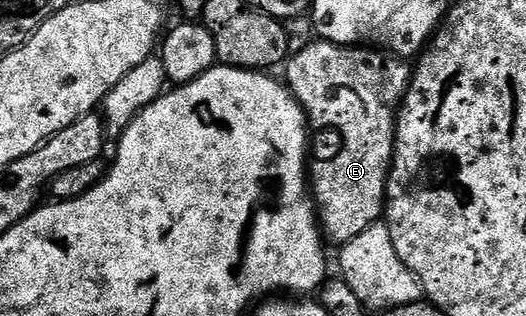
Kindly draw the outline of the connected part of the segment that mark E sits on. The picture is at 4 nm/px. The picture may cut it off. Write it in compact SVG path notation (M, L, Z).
M312 39L309 45L304 45L300 50L293 52L287 58L286 70L288 78L286 84L292 90L292 96L299 101L307 116L308 123L313 134L328 133L328 145L332 148L329 157L320 157L310 165L310 188L318 210L318 220L322 226L322 232L329 242L343 243L354 239L366 227L377 224L386 213L386 194L388 191L388 171L392 168L392 153L396 150L396 119L398 110L408 93L408 84L412 82L413 66L407 60L401 59L387 51L381 51L376 47L361 47L359 45L335 45L329 41Z

